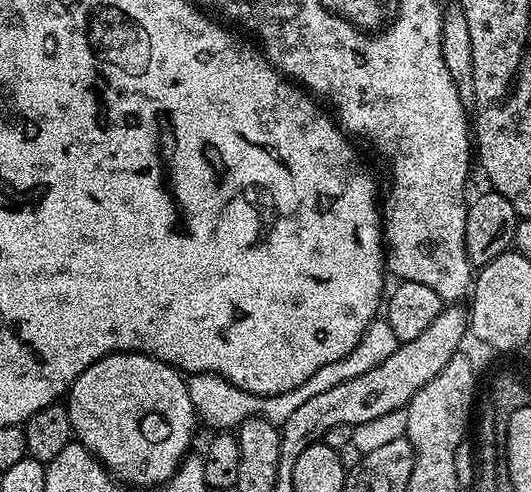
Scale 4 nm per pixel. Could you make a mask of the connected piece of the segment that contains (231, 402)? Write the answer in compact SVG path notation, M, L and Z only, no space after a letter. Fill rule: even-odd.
M378 318L369 323L363 338L359 338L351 354L339 358L339 362L327 362L327 366L319 366L319 370L315 370L315 374L311 374L311 378L303 382L303 386L295 386L295 390L287 390L283 394L260 396L244 392L242 388L236 388L234 384L227 382L222 376L216 376L214 372L194 372L186 379L185 385L187 394L191 394L191 406L197 411L200 423L204 427L206 424L207 427L213 428L212 430L236 430L243 422L247 422L247 418L256 416L267 418L267 422L280 426L303 402L309 401L315 394L347 382L359 374L367 374L367 370L379 366L379 362L391 358L391 354L395 354L398 343L395 330L391 330L391 326L383 318Z

